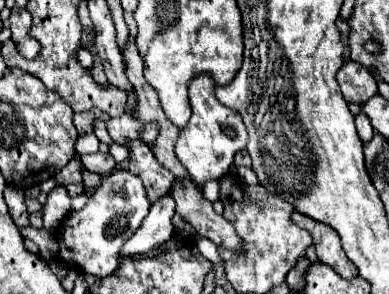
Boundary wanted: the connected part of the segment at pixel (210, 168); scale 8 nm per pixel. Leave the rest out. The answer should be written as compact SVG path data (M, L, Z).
M200 74L190 82L188 96L192 106L192 118L186 128L180 130L176 140L176 156L186 166L196 186L204 186L210 180L222 178L234 162L234 154L246 148L248 132L236 110L230 110L214 96L214 80L208 74Z

